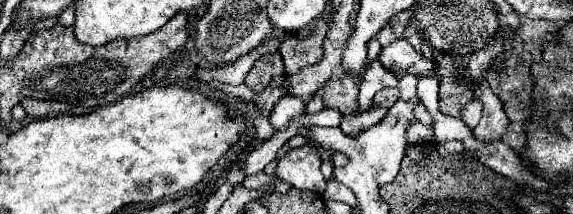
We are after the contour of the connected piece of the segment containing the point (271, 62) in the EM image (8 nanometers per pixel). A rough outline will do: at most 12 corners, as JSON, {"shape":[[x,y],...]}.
{"shape":[[281,53],[251,67],[245,85],[259,93],[273,77],[285,75]]}

